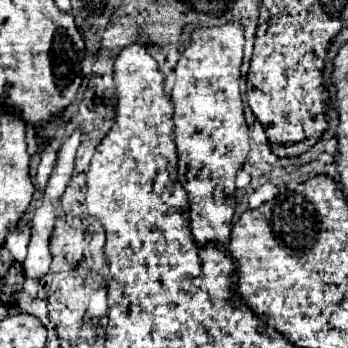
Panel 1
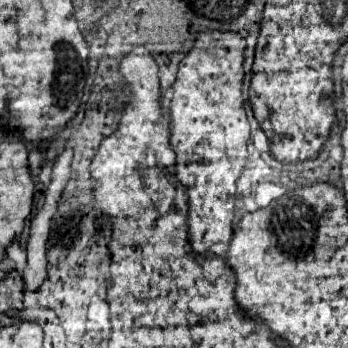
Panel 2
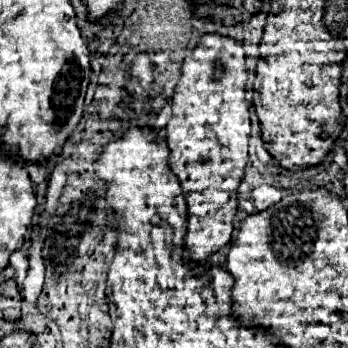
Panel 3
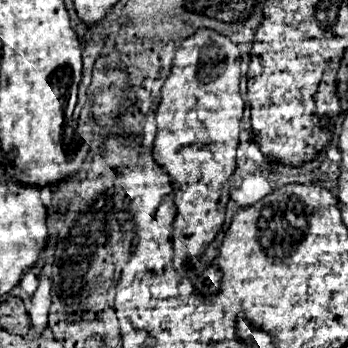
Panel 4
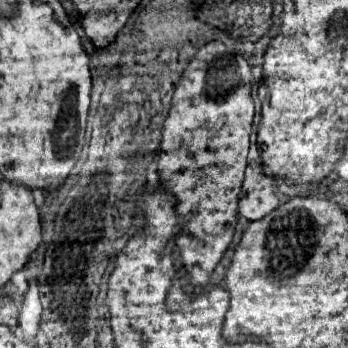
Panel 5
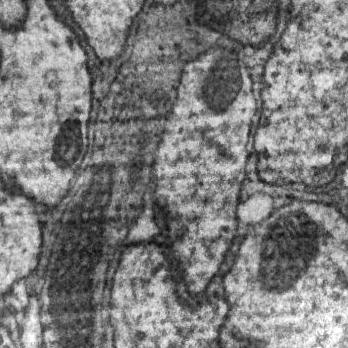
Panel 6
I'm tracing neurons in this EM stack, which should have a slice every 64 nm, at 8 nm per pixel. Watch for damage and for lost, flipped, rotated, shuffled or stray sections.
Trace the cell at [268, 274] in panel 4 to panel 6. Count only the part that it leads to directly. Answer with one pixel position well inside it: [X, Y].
[298, 291]

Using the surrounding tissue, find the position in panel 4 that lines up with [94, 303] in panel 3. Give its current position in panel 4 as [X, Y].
[103, 313]

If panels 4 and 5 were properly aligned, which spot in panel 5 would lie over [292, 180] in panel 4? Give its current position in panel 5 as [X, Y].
[301, 190]

